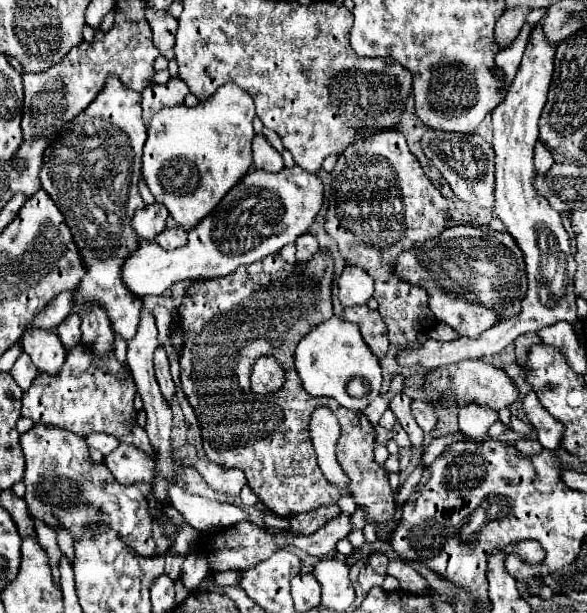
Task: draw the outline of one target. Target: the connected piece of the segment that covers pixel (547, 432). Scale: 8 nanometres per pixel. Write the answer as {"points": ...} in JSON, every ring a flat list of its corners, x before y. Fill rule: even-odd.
{"points":[[531,392,523,400,523,410,531,420,531,424,537,428,537,438,541,446,547,450,559,450,563,440,563,424,555,422,555,418,551,418,551,414,543,410,539,400]]}

